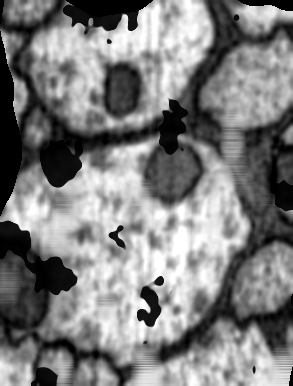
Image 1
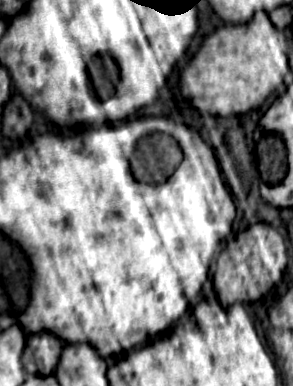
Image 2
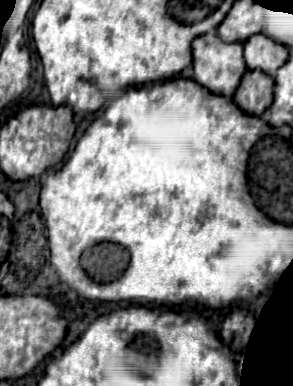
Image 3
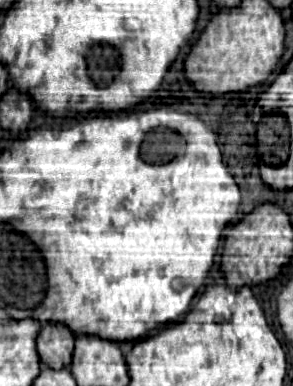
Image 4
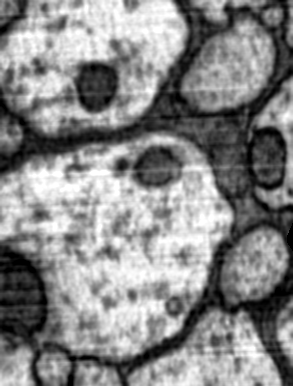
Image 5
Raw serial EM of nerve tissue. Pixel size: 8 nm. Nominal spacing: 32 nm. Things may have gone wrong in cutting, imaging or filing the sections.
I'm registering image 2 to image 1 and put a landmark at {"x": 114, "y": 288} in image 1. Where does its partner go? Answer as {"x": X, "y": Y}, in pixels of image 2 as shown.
{"x": 98, "y": 276}

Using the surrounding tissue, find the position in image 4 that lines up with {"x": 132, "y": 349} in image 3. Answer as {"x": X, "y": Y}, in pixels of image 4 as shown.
{"x": 113, "y": 67}

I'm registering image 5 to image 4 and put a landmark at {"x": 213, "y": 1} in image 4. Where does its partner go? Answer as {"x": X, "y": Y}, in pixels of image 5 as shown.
{"x": 204, "y": 22}

